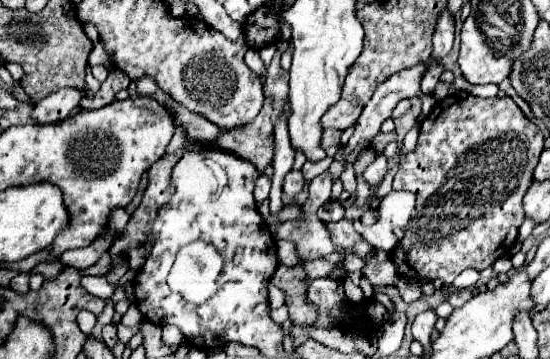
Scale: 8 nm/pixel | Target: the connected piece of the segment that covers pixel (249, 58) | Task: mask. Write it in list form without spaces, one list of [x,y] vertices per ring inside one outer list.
[[[249,48],[244,56],[244,61],[253,72],[257,72],[257,74],[265,74],[265,66],[263,66],[263,62],[260,58],[260,50]]]

